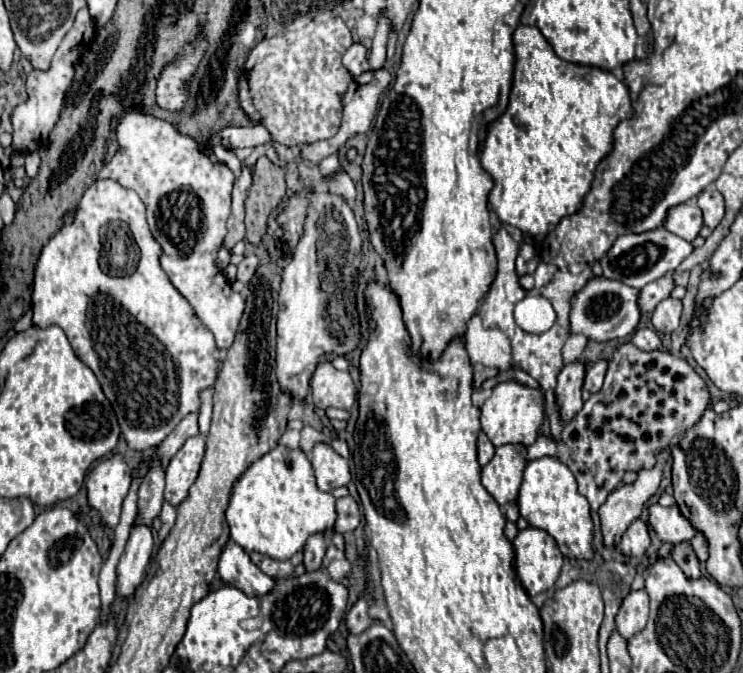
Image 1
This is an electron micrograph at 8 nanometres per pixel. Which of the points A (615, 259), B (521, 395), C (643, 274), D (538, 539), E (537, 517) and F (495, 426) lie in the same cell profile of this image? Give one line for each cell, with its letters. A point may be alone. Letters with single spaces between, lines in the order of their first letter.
A C
B F
D
E

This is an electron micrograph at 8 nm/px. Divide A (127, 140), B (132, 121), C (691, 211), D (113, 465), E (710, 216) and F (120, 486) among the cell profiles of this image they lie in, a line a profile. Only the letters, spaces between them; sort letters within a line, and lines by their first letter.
A B
C
D F
E

